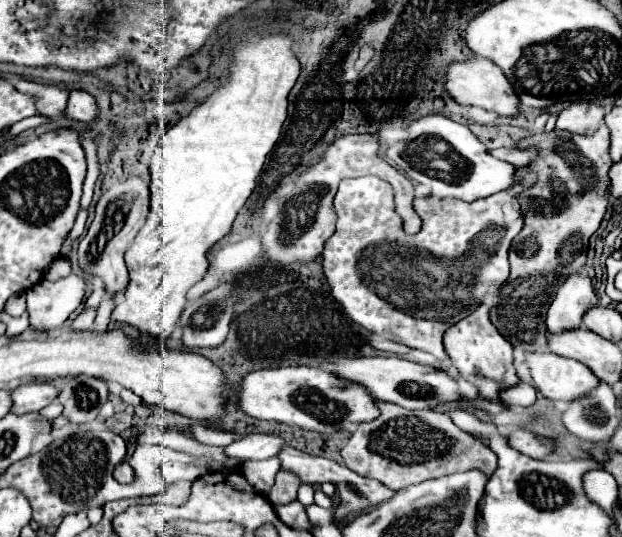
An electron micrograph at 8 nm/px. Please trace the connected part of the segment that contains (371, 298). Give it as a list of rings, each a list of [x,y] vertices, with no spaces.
[[[375,176],[343,180],[335,196],[335,210],[339,216],[337,230],[325,242],[323,250],[323,276],[331,288],[333,298],[341,304],[353,322],[367,328],[369,332],[409,348],[429,352],[439,360],[447,358],[443,348],[445,330],[471,314],[483,302],[485,292],[493,284],[503,284],[509,276],[507,252],[511,240],[523,228],[521,206],[517,202],[517,192],[521,190],[523,188],[503,190],[475,202],[463,202],[455,198],[437,200],[431,196],[417,198],[415,212],[421,216],[423,228],[419,234],[407,236],[401,230],[401,220],[393,206],[391,184]]]

